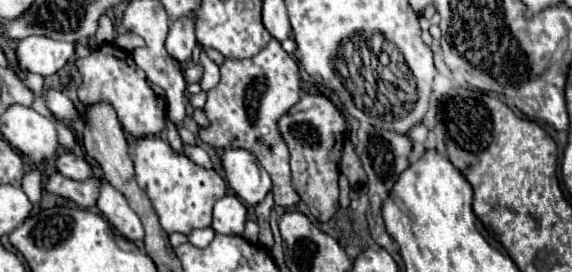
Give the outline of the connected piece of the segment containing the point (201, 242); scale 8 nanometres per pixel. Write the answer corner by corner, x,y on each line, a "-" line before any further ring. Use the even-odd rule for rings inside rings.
201,228
201,230
193,230
187,238
189,238
189,242
191,242
193,246
203,248
203,246
207,246
207,244
211,242
213,236
215,236
215,232
213,232
211,228

